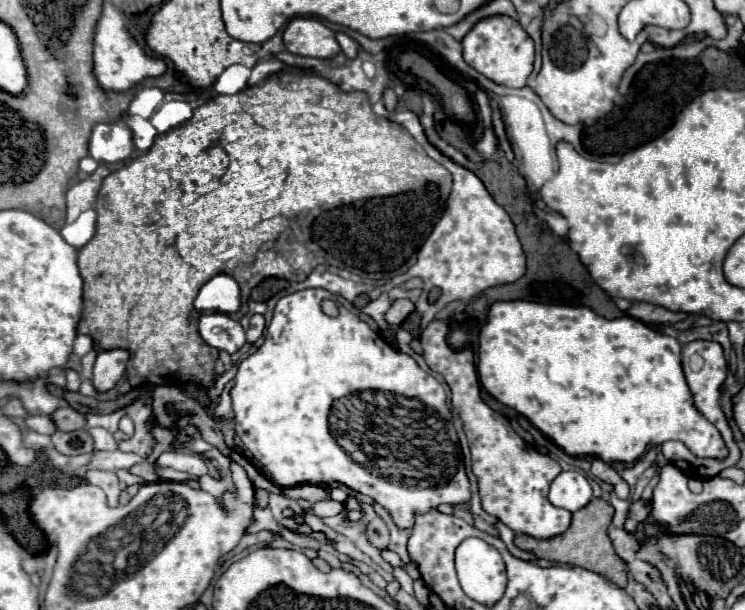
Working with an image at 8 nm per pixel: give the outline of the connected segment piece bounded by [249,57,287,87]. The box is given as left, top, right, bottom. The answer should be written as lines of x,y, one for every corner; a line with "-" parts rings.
269,57
269,59
261,59
253,69
251,69
251,77
249,77
249,87
255,85
255,83
261,83
263,79
267,79
271,73
277,73
277,71
283,71
287,69
281,61

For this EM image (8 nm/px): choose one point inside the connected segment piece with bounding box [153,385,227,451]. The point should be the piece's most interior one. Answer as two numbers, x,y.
173,409

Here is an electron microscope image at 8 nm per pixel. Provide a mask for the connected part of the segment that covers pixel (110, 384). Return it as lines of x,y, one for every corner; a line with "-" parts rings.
111,349
111,351
101,351
97,355
95,367
93,367
93,387
99,393
105,393
117,385
117,381
125,373
125,365
129,361
129,353
123,349

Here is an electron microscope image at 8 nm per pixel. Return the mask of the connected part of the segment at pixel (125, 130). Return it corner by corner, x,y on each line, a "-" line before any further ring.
101,123
95,125
89,139
89,155
99,163
121,163
127,161
135,151
131,129
123,123

